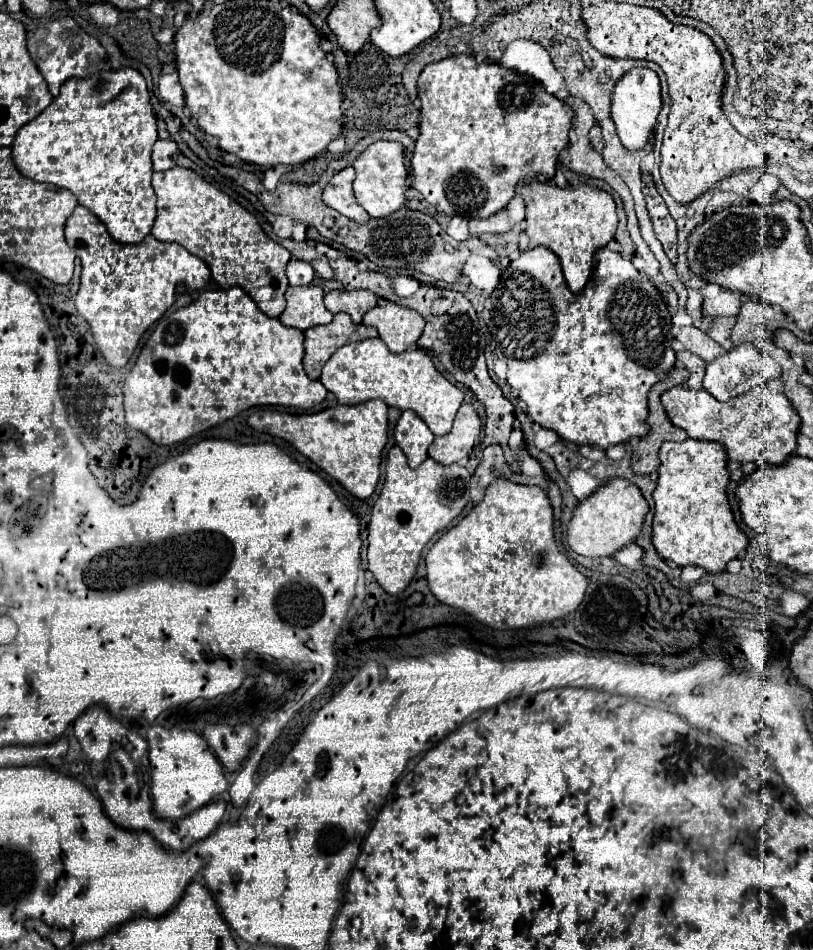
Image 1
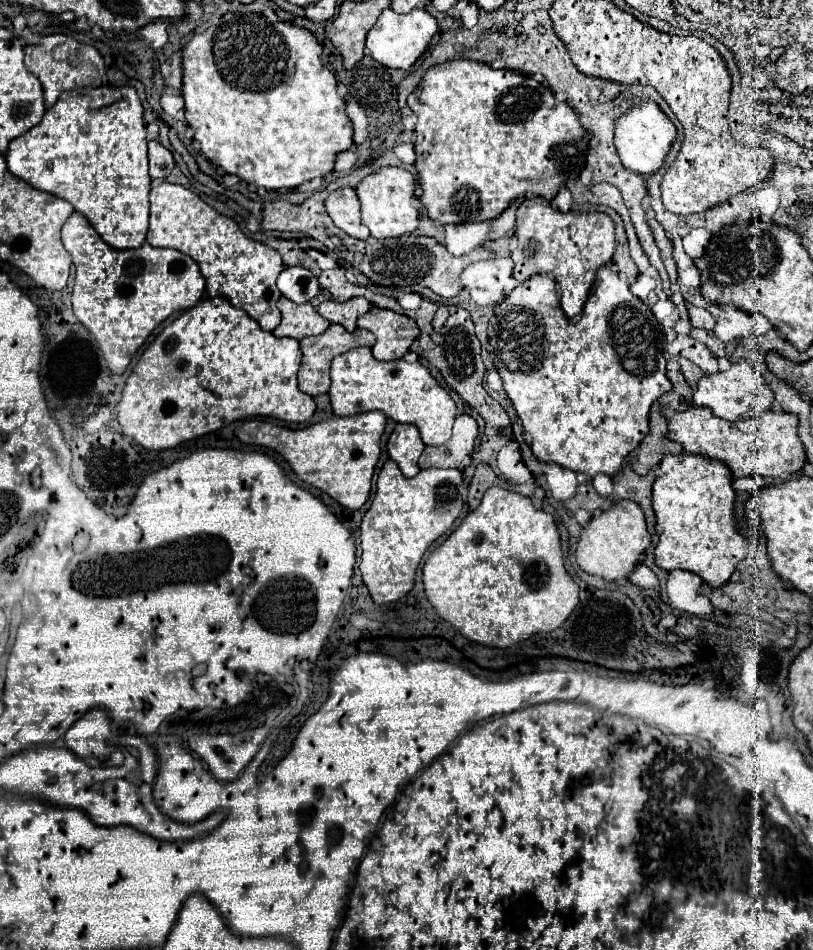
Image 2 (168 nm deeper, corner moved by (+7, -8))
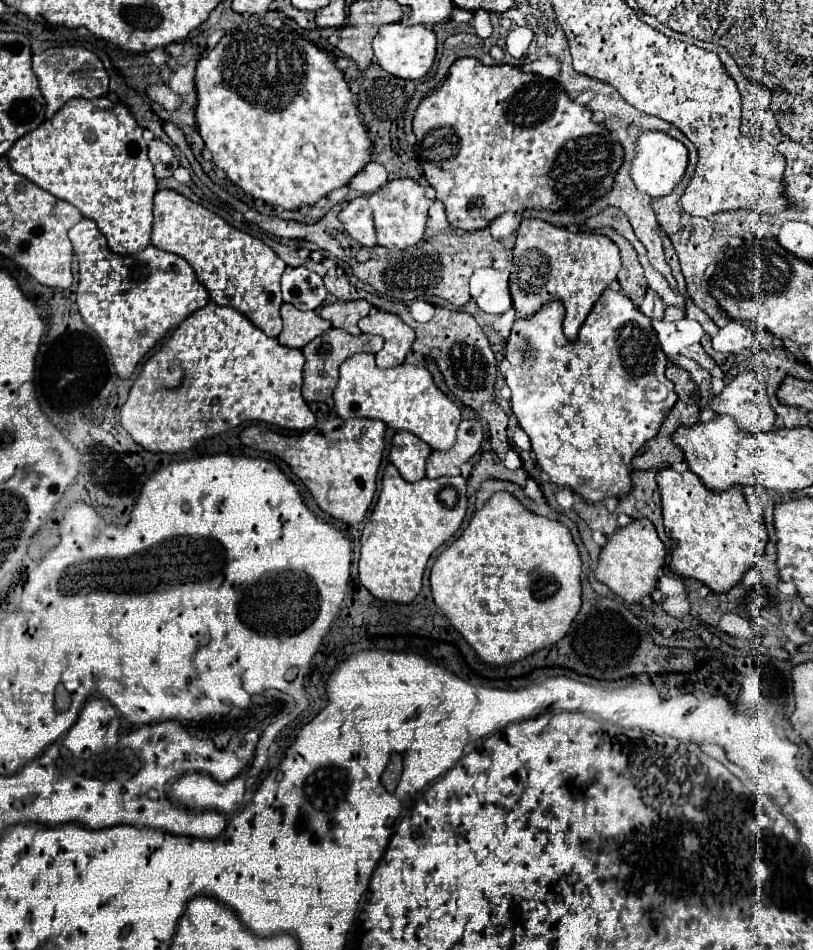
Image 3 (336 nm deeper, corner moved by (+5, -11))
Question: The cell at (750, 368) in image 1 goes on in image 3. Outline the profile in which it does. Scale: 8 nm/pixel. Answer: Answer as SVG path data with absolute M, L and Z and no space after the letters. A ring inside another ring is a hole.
M755 371L739 373L719 395L711 399L717 415L735 417L737 425L749 433L773 431L775 411L767 397L767 387L757 379Z

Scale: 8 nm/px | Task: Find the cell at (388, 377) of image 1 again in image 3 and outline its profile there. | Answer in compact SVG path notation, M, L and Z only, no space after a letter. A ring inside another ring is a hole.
M357 353L345 359L339 371L339 383L333 393L335 413L339 417L379 419L395 431L415 433L433 449L445 451L455 445L455 431L461 423L461 411L437 389L427 367L403 363L393 369L379 369L371 353Z

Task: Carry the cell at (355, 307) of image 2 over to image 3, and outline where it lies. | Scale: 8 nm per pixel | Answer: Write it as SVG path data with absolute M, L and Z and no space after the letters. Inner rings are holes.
M357 299L357 301L337 301L333 305L323 305L319 315L331 321L333 327L339 327L351 335L361 335L357 321L369 315L369 311L371 311L371 303L365 299Z

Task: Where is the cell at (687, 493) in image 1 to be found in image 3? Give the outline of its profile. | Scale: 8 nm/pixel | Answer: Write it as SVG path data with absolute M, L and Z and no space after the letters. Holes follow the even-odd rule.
M665 467L657 473L657 485L661 491L661 501L663 501L663 519L665 519L665 531L667 535L673 539L675 549L671 553L671 563L669 569L681 577L693 577L697 581L701 581L703 585L707 585L711 591L715 593L727 593L731 587L735 587L743 575L761 561L765 547L769 543L769 535L767 535L767 527L765 521L757 523L749 503L743 495L743 487L735 485L729 491L723 493L715 493L709 491L703 481L693 473L693 471L675 471L671 467Z

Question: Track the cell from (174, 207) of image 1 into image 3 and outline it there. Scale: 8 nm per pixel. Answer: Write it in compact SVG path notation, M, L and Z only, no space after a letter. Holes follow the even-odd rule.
M173 189L157 191L153 213L152 245L183 257L217 305L233 307L267 337L277 337L281 333L283 323L279 307L283 305L283 299L279 279L287 265L271 247L267 247L261 239L227 225L219 215Z

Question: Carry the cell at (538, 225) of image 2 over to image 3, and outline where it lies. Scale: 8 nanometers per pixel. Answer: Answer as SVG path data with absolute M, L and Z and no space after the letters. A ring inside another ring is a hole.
M523 219L521 227L517 229L509 277L513 307L517 309L519 317L527 317L535 315L535 311L549 301L561 301L567 315L567 339L573 343L595 301L617 279L619 267L619 249L615 243L611 243L611 239L593 233L571 233L565 227L557 227L541 219Z

